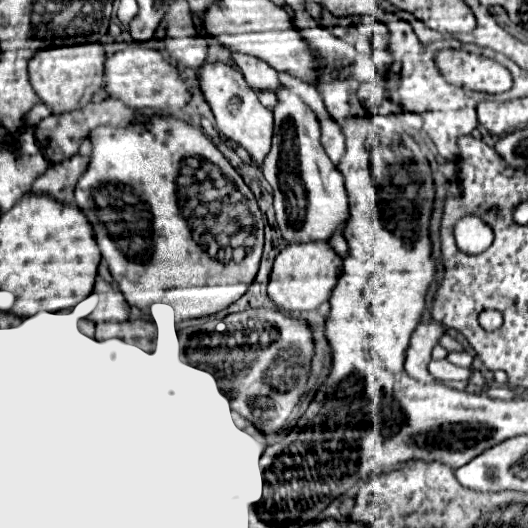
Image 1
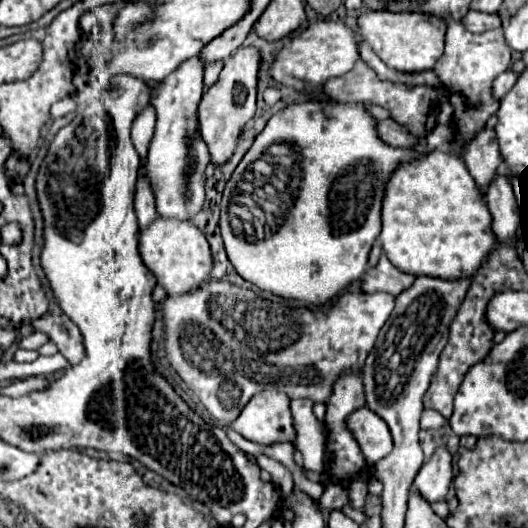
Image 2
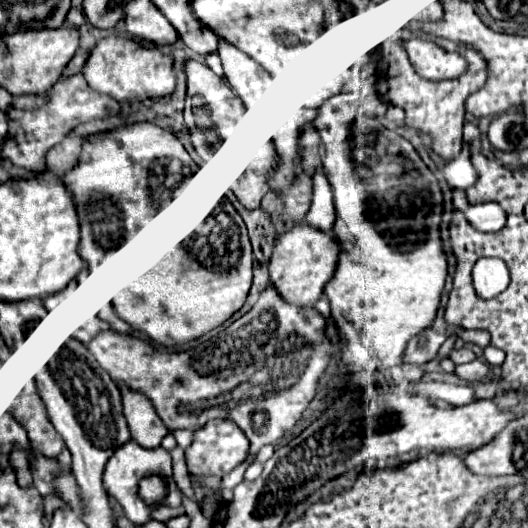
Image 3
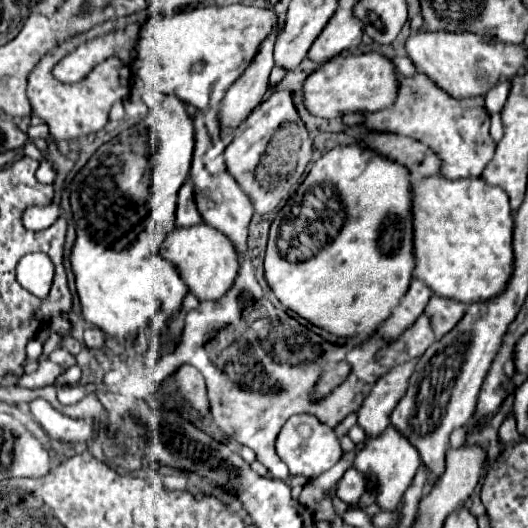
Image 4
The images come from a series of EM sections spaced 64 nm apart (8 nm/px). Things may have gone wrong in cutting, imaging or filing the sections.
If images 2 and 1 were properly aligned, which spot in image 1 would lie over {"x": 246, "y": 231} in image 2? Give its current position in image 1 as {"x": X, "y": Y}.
{"x": 237, "y": 252}

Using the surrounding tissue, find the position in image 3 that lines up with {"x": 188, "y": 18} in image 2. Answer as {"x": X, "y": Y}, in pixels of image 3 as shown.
{"x": 238, "y": 14}

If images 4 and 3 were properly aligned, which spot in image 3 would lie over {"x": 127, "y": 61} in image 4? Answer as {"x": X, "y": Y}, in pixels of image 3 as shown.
{"x": 382, "y": 62}

